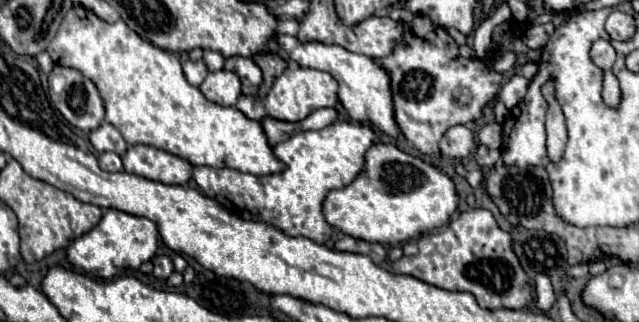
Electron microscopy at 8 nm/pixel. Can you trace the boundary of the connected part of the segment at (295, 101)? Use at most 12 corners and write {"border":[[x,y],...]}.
{"border":[[287,68],[265,100],[241,96],[251,120],[299,122],[339,102],[337,80]]}

